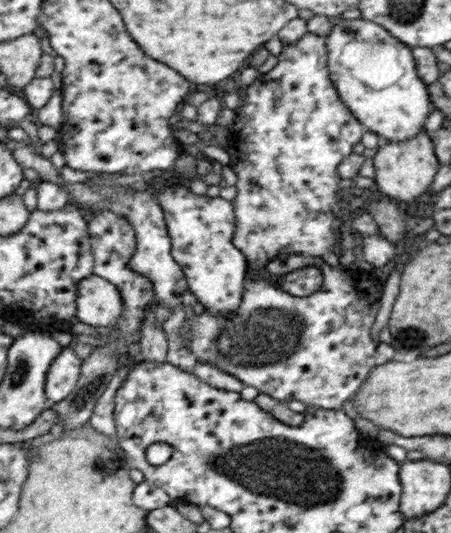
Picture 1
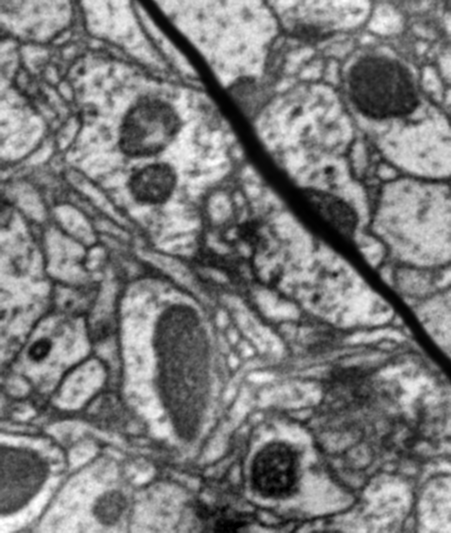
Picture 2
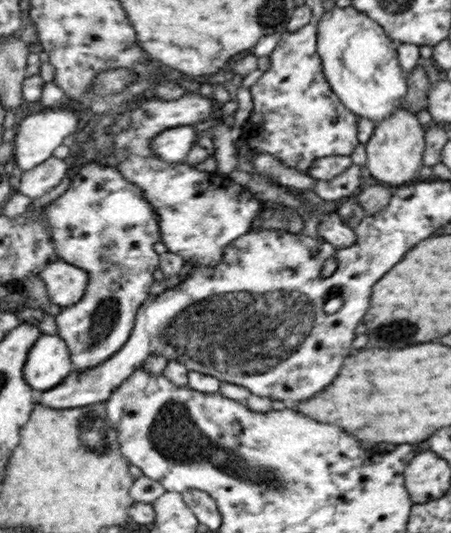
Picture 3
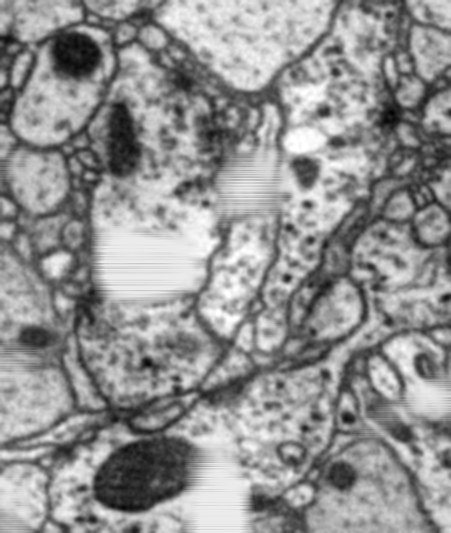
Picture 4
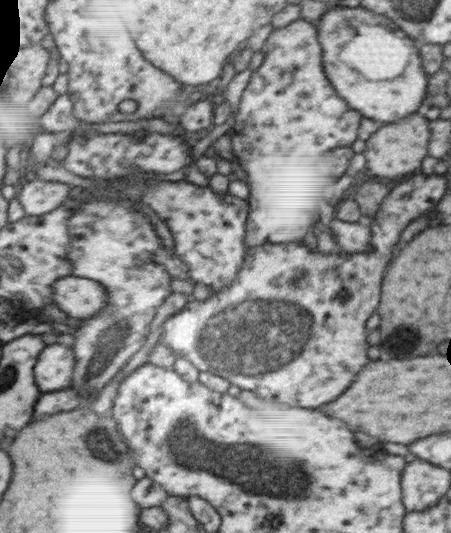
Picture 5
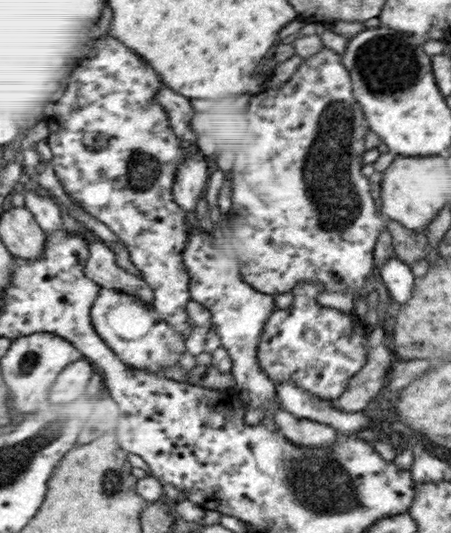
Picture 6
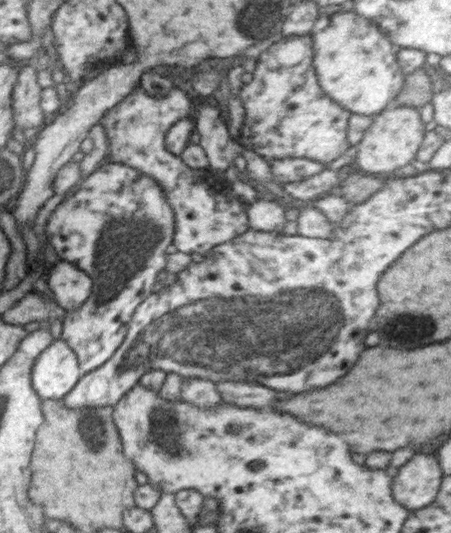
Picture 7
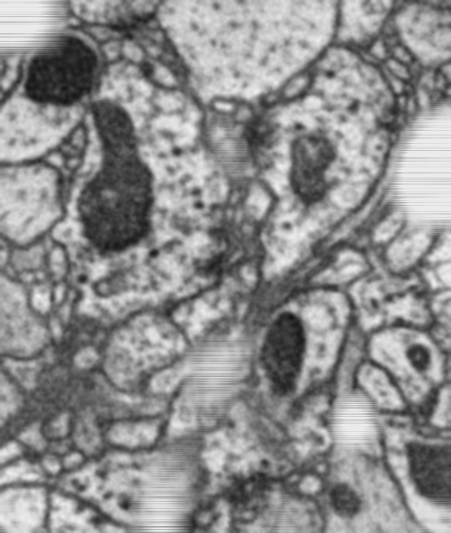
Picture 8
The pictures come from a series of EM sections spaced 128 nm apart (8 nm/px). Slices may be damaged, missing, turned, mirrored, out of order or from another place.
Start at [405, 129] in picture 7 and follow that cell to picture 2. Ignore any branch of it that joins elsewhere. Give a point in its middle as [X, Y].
[425, 224]

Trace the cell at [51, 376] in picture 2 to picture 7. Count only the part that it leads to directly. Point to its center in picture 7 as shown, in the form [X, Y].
[3, 419]

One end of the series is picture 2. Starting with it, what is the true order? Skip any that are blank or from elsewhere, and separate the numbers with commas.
2, 8, 6, 4, 1, 5, 3, 7

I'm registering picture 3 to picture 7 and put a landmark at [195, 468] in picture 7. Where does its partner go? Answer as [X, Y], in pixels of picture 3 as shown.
[200, 464]

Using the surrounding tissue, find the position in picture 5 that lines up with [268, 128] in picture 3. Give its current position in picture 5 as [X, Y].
[256, 125]

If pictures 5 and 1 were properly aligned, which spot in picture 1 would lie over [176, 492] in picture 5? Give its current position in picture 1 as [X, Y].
[177, 493]

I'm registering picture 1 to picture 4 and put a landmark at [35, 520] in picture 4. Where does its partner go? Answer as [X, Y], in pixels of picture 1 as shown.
[415, 520]

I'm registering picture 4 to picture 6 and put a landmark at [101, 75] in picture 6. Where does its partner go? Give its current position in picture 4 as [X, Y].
[347, 73]

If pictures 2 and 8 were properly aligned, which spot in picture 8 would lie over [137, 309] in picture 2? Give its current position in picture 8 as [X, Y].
[323, 317]

